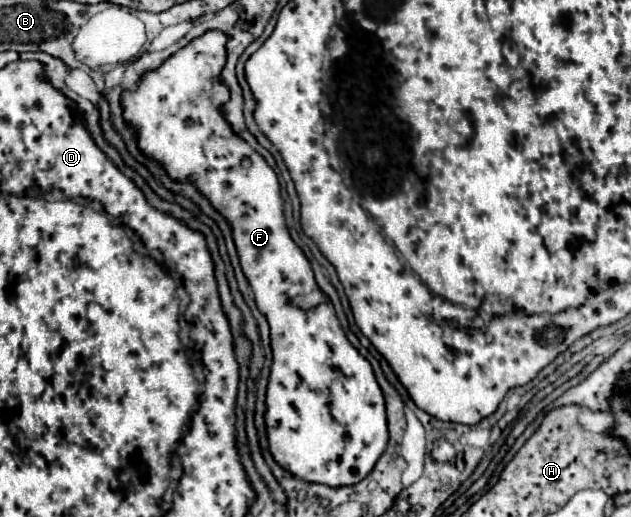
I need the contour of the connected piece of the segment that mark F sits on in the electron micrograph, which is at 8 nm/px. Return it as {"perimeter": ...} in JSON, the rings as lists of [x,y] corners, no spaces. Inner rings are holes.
{"perimeter":[[[207,31],[175,55],[171,55],[161,67],[143,75],[135,91],[125,91],[121,95],[121,103],[125,109],[123,115],[139,131],[141,151],[161,161],[165,171],[173,179],[193,181],[233,227],[233,239],[239,251],[243,273],[253,287],[259,311],[267,317],[271,325],[273,365],[267,385],[265,423],[273,459],[277,459],[277,463],[281,463],[281,467],[285,467],[291,475],[309,483],[323,483],[331,487],[355,485],[371,473],[377,459],[387,447],[389,431],[385,397],[375,379],[371,363],[361,357],[359,351],[345,337],[333,305],[299,305],[299,301],[307,293],[317,289],[317,283],[311,263],[287,231],[277,175],[265,163],[265,159],[253,151],[249,143],[237,139],[237,135],[229,131],[229,125],[225,123],[225,117],[219,109],[221,103],[229,99],[229,89],[217,79],[225,65],[225,43],[225,33]]]}

